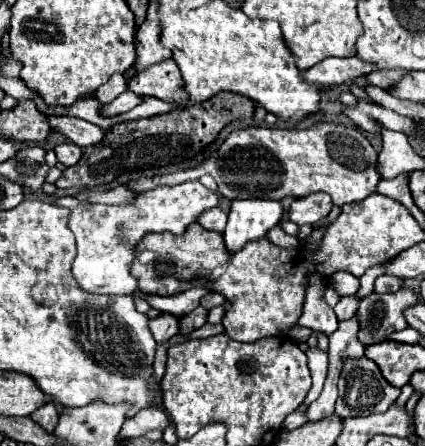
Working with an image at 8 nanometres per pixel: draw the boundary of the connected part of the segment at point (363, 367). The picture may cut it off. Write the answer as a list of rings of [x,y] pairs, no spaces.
[[[368,358],[348,360],[344,364],[344,370],[342,370],[340,382],[338,382],[338,390],[340,390],[340,396],[336,400],[336,414],[340,418],[370,416],[370,414],[376,414],[376,412],[386,412],[388,406],[400,396],[400,390],[392,388],[392,384],[384,382],[384,376],[380,374],[378,366]]]

